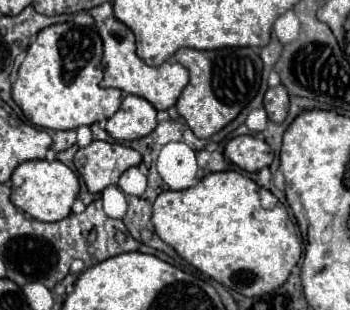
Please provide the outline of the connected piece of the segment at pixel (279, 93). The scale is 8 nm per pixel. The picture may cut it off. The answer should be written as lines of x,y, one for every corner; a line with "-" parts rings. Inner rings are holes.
277,85
265,93
265,111
273,123
283,123
289,111
289,95
283,85

